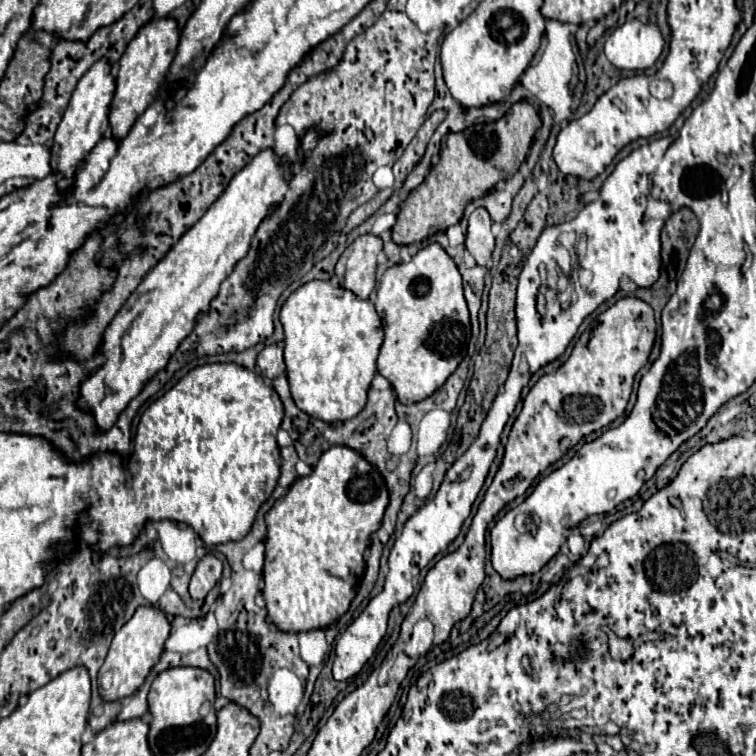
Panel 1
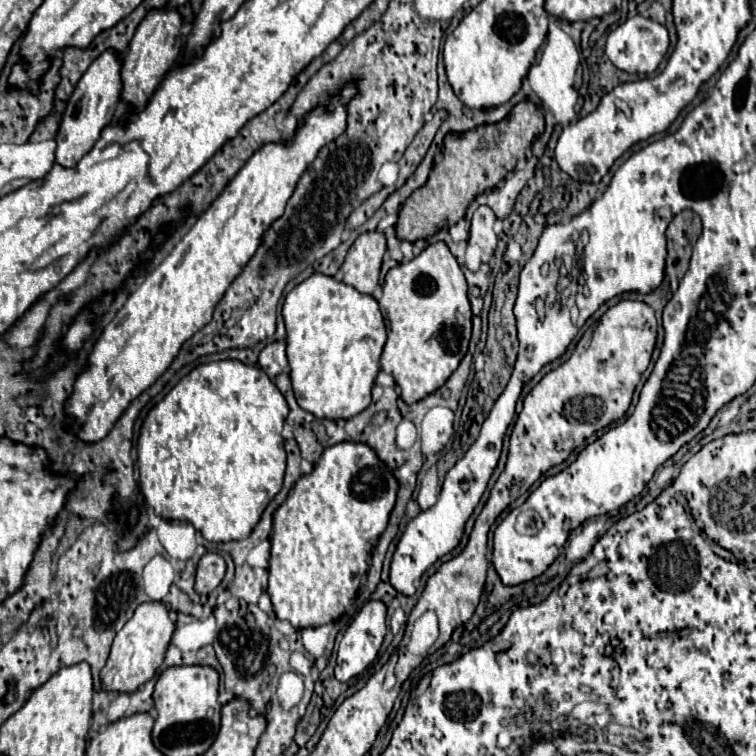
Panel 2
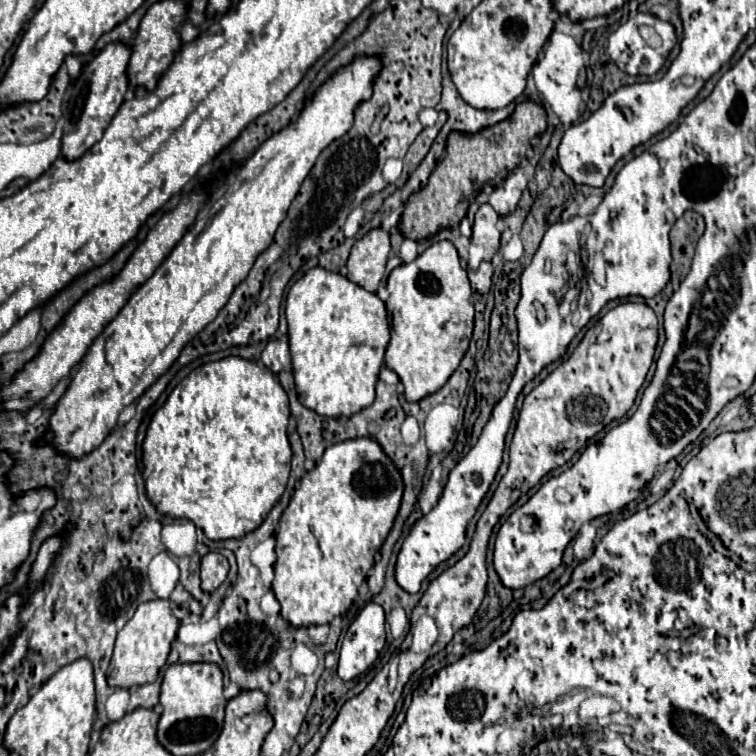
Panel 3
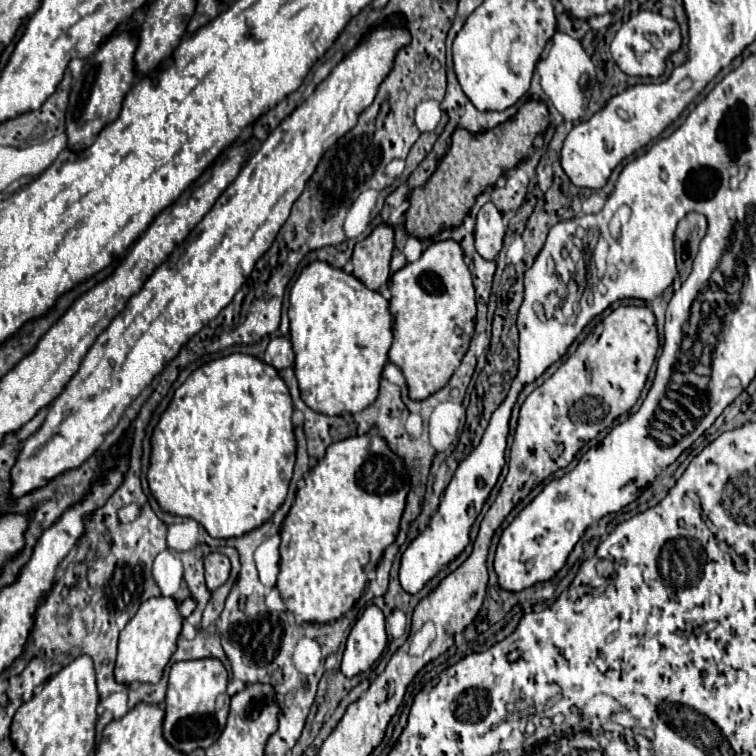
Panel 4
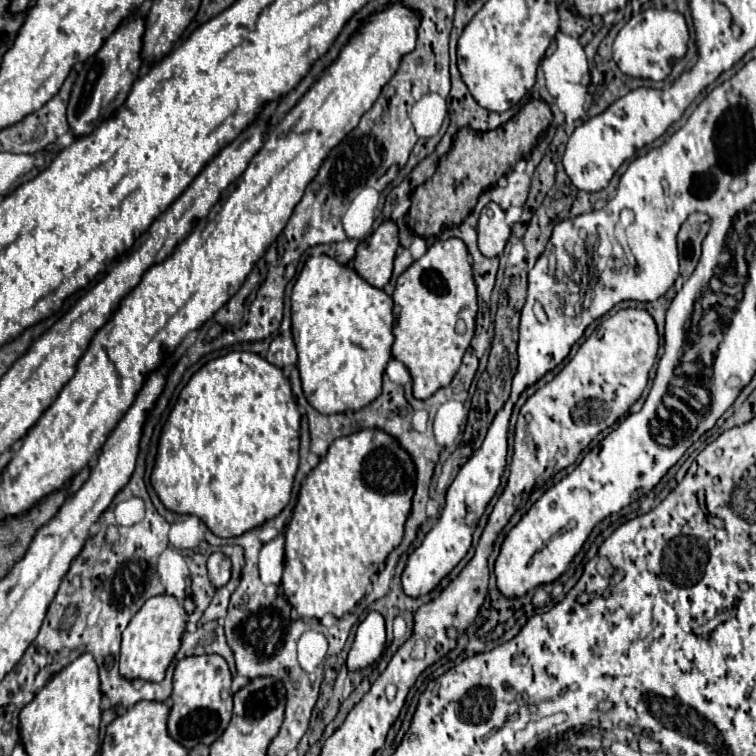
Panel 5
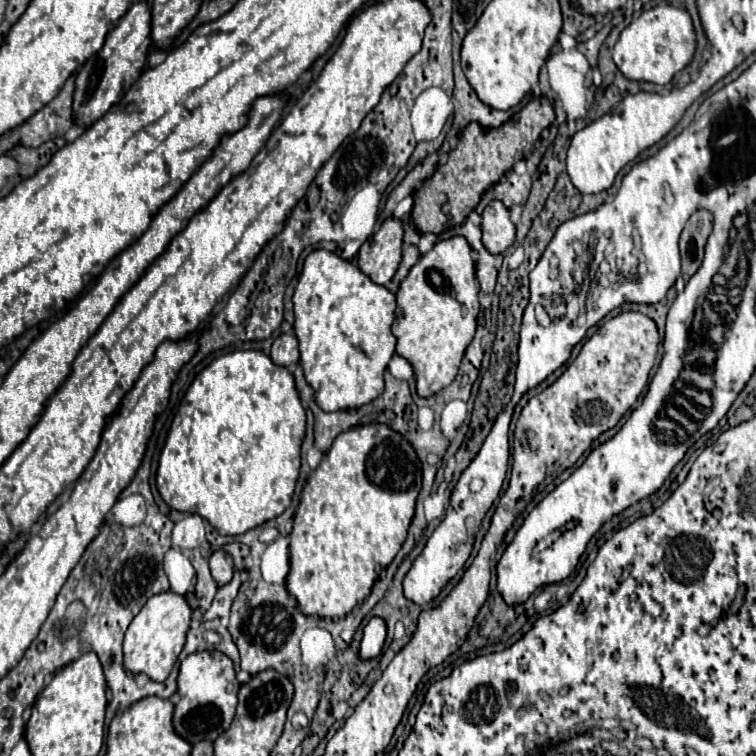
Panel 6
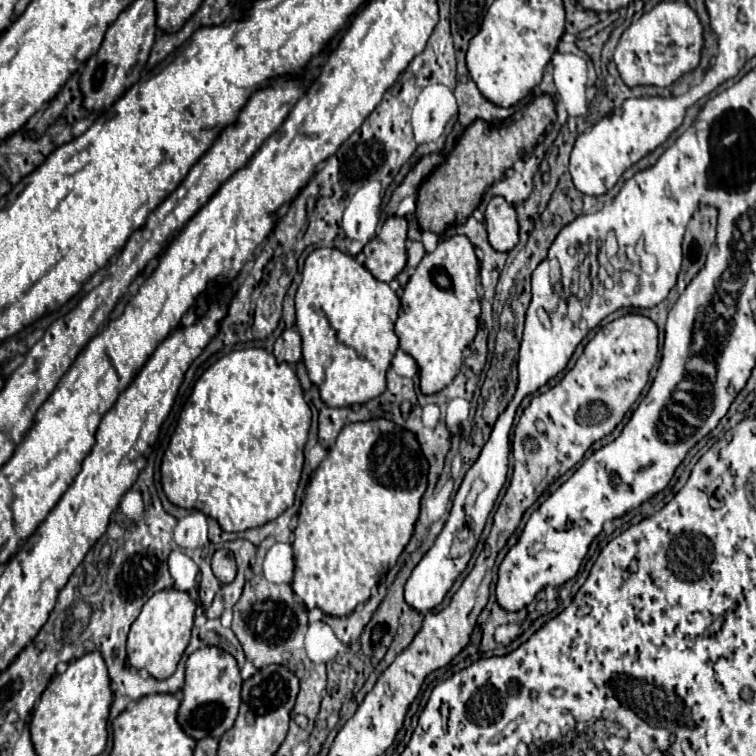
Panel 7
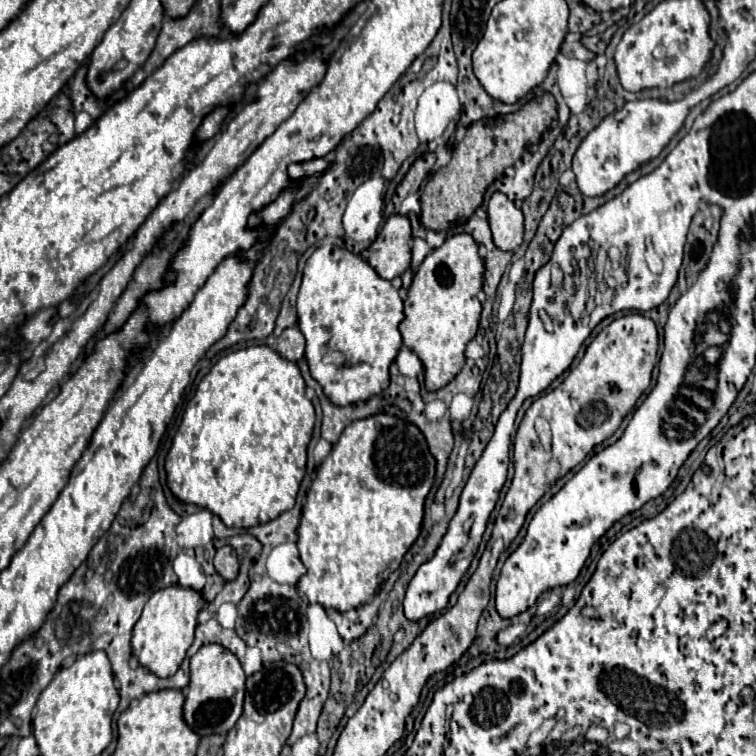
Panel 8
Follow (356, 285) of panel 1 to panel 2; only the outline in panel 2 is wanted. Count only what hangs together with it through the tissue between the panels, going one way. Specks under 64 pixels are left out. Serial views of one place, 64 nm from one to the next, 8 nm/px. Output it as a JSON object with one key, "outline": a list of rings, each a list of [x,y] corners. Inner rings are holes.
{"outline":[[[366,232],[350,246],[340,270],[342,282],[362,294],[372,294],[378,286],[382,256],[386,252],[386,238],[380,232]]]}

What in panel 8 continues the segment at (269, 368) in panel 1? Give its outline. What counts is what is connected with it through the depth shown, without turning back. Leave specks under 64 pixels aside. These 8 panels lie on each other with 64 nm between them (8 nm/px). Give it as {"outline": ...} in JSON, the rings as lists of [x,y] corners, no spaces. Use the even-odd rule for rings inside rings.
{"outline":[[[292,326],[292,328],[286,328],[280,338],[278,338],[278,348],[276,352],[286,358],[286,360],[292,360],[292,362],[298,362],[302,356],[304,356],[304,336],[302,332],[298,330],[298,326]]]}

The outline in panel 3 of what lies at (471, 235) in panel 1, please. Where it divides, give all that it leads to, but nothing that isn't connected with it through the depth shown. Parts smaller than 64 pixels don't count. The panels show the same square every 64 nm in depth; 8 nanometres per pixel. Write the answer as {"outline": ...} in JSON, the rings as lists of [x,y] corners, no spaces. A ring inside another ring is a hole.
{"outline":[[[490,204],[480,206],[476,212],[470,242],[484,246],[484,260],[492,260],[492,256],[498,252],[498,246],[500,246],[500,232],[496,228],[498,220],[500,216]]]}

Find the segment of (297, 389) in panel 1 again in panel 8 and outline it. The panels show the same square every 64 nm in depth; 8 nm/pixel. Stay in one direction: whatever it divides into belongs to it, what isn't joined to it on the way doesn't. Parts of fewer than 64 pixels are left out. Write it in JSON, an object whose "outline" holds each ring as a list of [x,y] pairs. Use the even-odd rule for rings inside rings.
{"outline":[[[320,246],[308,258],[304,266],[302,286],[296,300],[298,310],[298,328],[306,338],[306,362],[310,366],[312,378],[322,386],[326,398],[336,406],[348,406],[360,400],[368,400],[370,396],[380,394],[388,386],[388,368],[396,358],[396,352],[402,346],[402,336],[398,332],[398,324],[404,318],[404,304],[398,296],[398,290],[384,278],[380,278],[374,268],[364,262],[358,254],[352,254],[338,246]],[[340,352],[342,356],[332,364],[328,360],[330,354]],[[338,366],[362,366],[366,368],[338,368]]]}

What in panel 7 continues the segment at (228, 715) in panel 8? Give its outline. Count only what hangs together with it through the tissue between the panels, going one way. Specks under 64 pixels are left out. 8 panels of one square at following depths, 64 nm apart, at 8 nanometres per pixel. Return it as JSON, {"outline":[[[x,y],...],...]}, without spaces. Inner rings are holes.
{"outline":[[[206,646],[196,650],[186,660],[186,674],[182,686],[182,702],[178,708],[178,724],[180,728],[194,740],[202,740],[206,736],[220,738],[228,728],[232,728],[238,708],[240,708],[240,670],[234,656],[228,652]]]}

